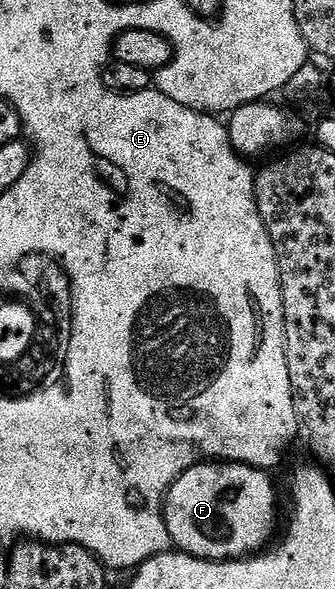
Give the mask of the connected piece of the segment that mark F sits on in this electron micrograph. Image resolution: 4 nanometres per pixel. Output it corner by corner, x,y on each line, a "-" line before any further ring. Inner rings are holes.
203,463
184,471
167,491
164,506
173,548
202,561
237,561
261,554
275,540
274,528
278,525
278,493
270,476
267,470
233,463

